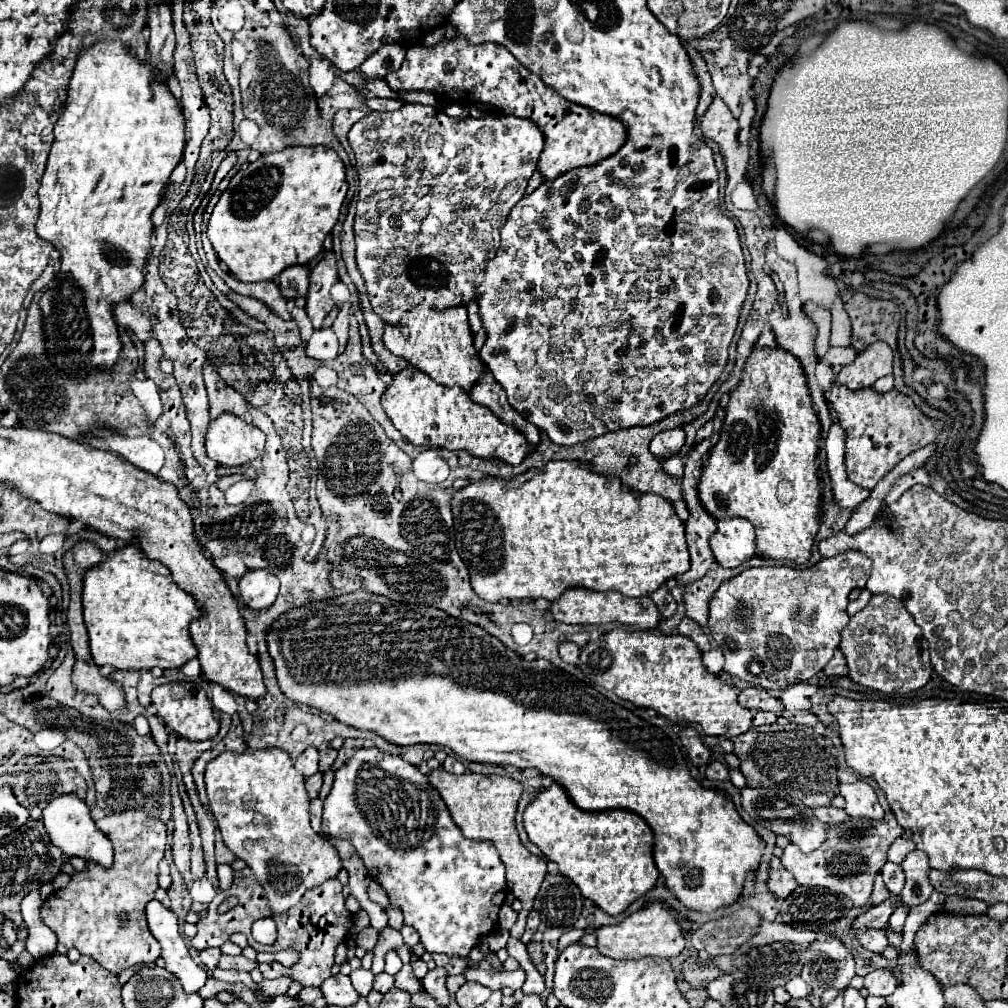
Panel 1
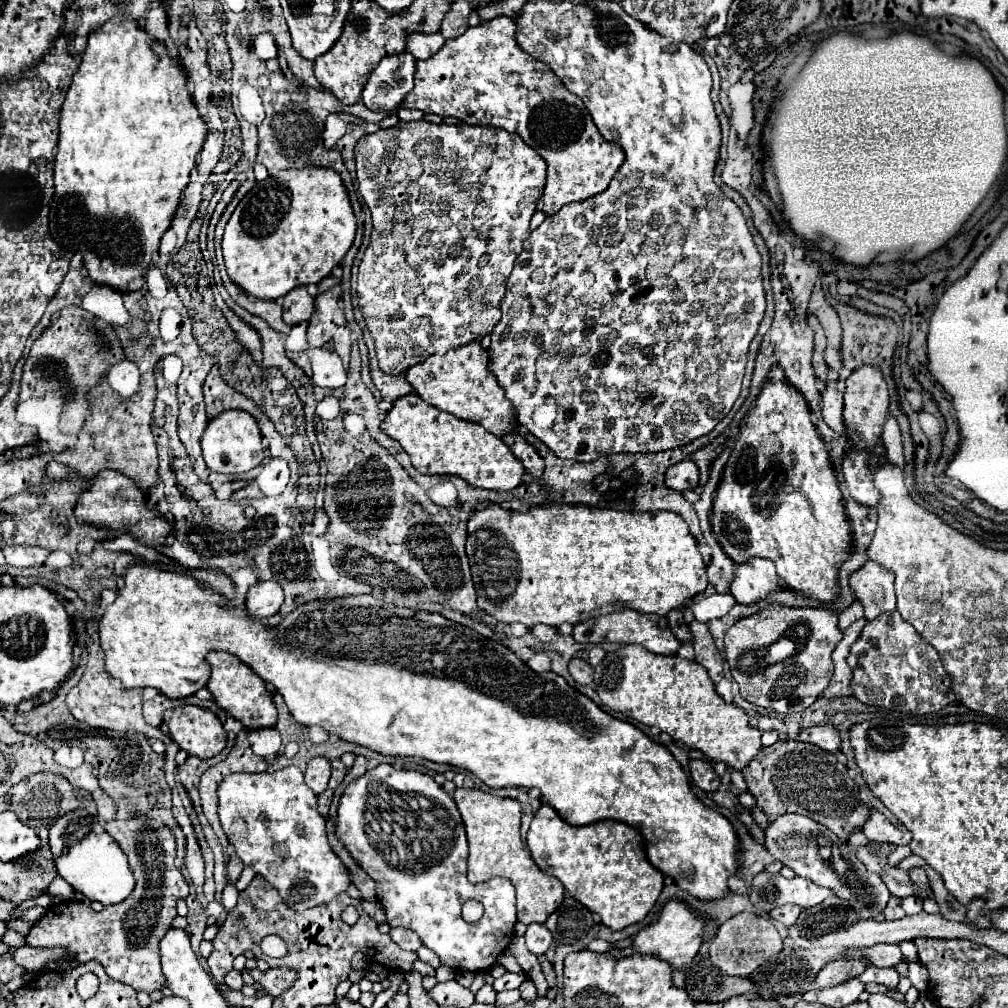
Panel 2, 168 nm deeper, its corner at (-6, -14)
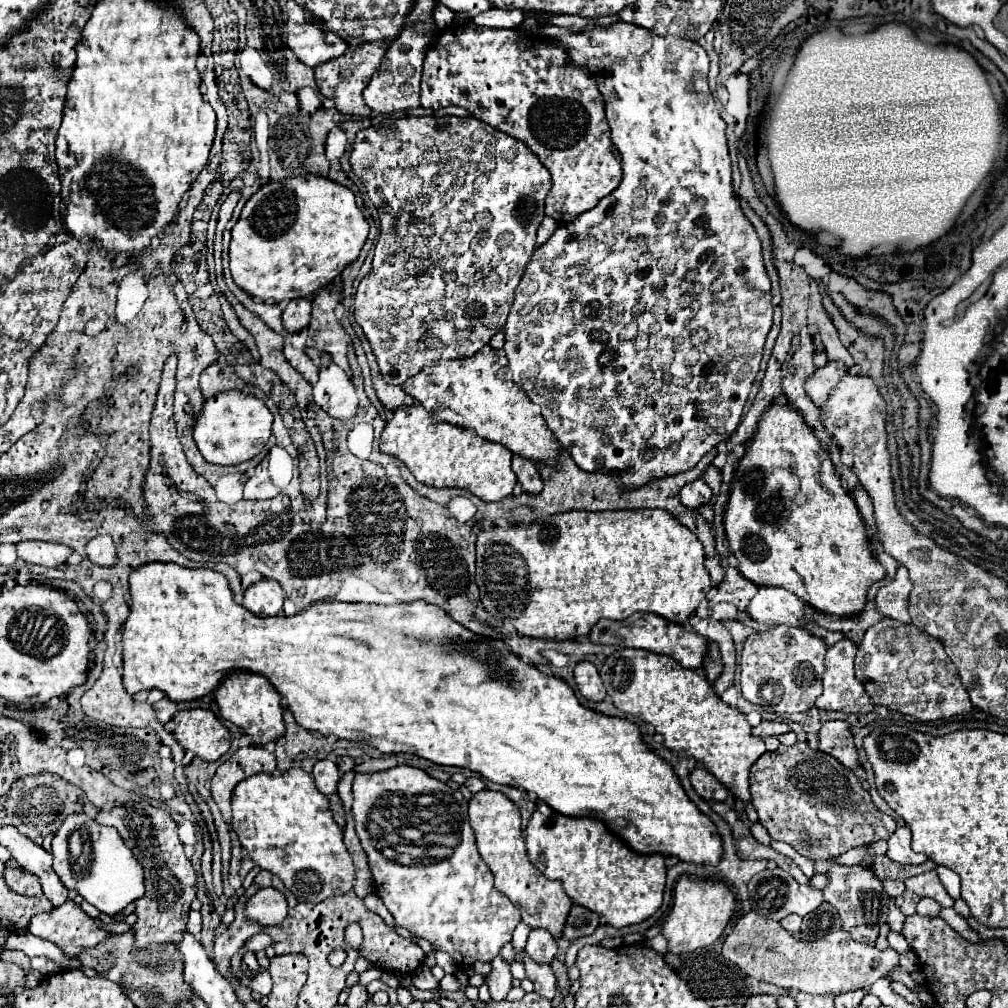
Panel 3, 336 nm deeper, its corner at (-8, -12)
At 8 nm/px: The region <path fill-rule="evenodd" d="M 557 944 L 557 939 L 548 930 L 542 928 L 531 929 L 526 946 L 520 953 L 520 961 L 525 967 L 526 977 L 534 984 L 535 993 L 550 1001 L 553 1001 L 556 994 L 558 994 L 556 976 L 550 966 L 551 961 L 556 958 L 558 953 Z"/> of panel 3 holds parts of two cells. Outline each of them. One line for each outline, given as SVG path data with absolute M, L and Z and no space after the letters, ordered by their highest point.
M536 928L531 929L524 949L532 961L550 965L558 953L557 944L557 939L548 930Z
M525 949L520 953L520 961L525 967L526 977L534 984L535 993L546 1000L553 1001L558 994L558 985L551 966L532 961Z

